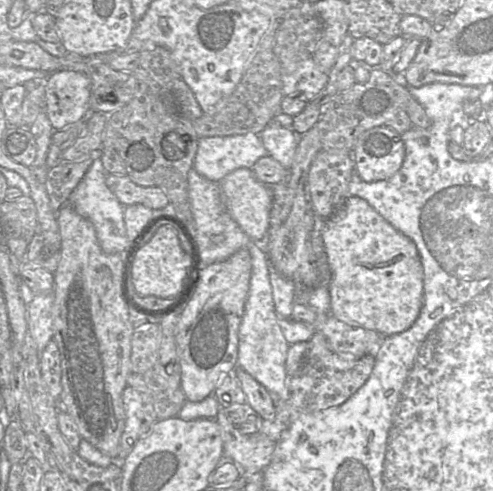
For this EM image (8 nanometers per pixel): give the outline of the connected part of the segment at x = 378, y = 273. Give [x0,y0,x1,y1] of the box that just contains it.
[321,196,423,336]

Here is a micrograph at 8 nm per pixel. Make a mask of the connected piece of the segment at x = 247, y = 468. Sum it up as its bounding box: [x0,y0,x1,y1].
[215,407,276,473]

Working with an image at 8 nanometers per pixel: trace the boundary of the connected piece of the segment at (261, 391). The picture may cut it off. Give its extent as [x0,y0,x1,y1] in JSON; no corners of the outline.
[233,366,276,420]

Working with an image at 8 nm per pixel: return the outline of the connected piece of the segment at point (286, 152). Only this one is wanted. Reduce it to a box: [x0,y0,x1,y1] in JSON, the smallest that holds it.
[260,118,300,169]

